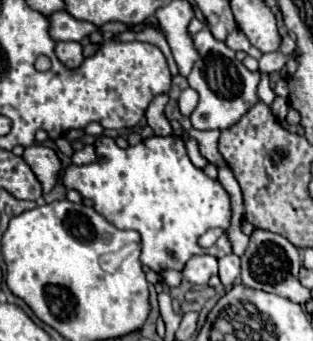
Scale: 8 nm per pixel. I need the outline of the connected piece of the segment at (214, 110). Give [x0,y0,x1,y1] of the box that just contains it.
[188,28,260,130]

